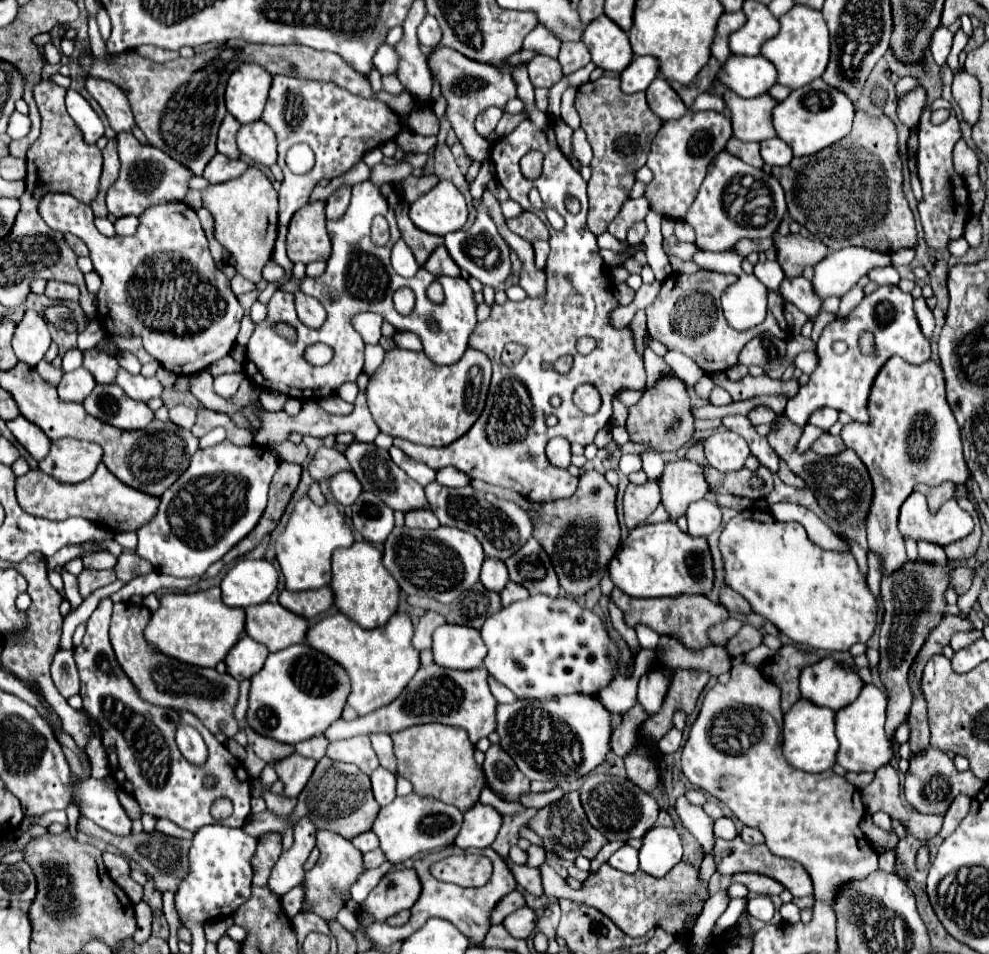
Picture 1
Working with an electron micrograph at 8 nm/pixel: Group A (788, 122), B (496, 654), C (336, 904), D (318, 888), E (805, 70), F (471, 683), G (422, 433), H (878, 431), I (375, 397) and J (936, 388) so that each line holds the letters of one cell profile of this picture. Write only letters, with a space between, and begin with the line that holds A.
A
B
C D
E
F
G I
H J

